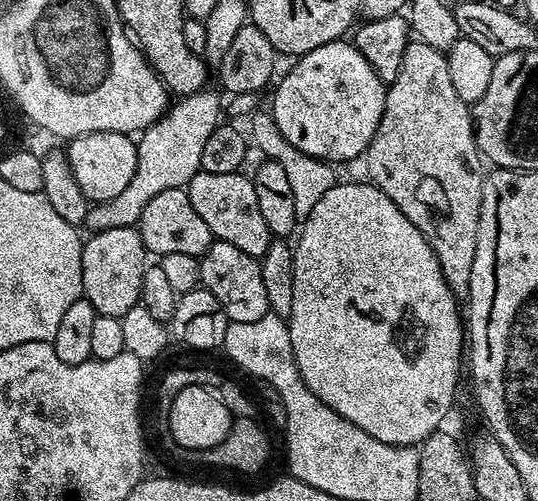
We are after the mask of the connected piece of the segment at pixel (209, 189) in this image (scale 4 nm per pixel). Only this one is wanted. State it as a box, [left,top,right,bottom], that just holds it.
[186,170,274,260]

